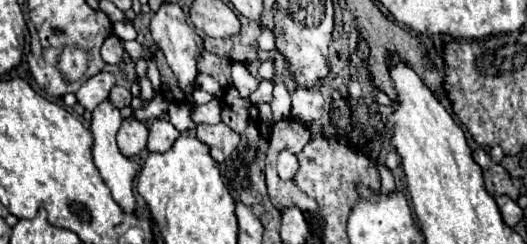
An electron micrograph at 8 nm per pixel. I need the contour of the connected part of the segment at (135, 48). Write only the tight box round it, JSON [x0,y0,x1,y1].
[122,40,150,60]

